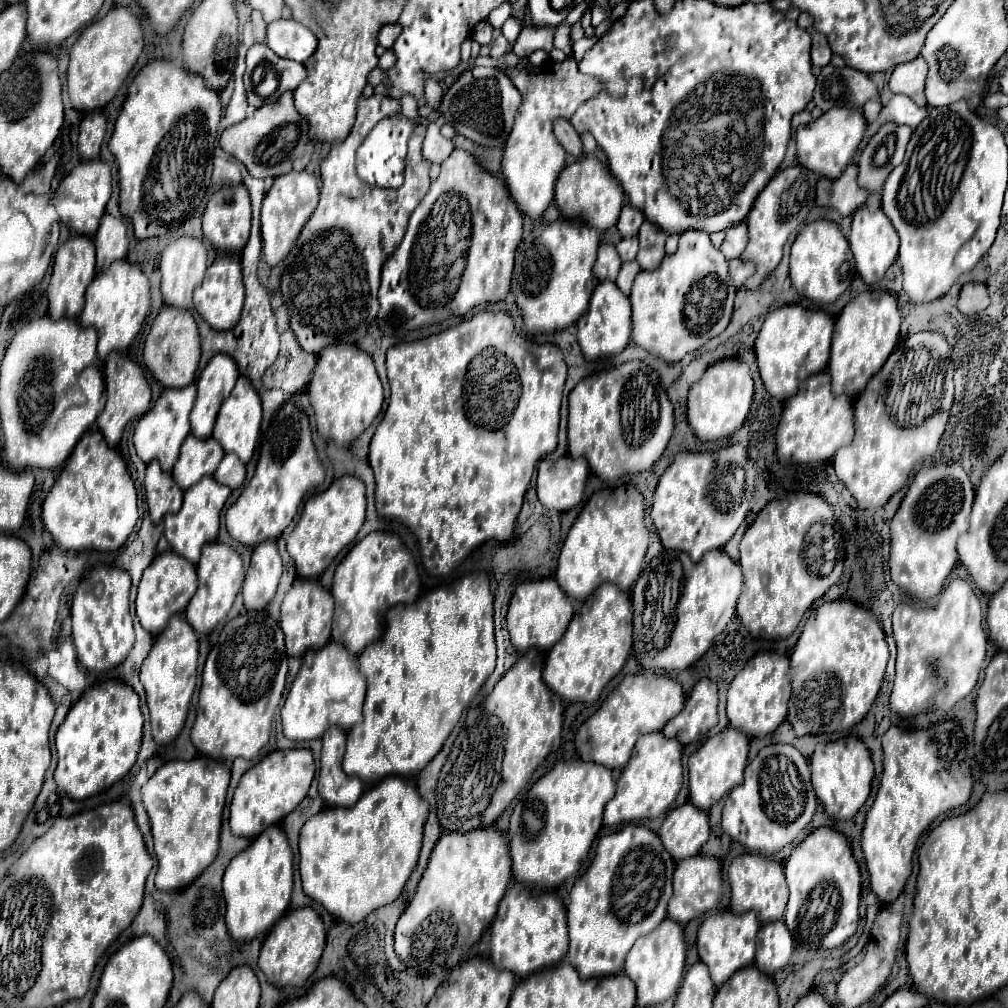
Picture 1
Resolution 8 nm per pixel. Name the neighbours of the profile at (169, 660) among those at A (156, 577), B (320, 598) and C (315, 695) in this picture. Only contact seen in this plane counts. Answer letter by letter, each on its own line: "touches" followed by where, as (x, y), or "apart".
A: touches (168, 621)
B: apart
C: apart

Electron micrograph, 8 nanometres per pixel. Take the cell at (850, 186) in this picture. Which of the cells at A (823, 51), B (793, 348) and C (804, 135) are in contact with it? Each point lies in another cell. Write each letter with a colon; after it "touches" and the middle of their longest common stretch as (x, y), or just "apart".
A: apart
B: apart
C: touches (839, 176)

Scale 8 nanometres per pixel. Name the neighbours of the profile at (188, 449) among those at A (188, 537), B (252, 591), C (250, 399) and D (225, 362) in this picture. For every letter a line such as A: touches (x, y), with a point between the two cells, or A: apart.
A: touches (198, 481)
B: apart
C: touches (219, 443)
D: touches (199, 437)

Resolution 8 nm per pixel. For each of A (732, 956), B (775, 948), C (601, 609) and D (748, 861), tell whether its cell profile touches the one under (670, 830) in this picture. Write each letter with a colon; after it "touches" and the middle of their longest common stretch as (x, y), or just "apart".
A: apart
B: apart
C: apart
D: apart

